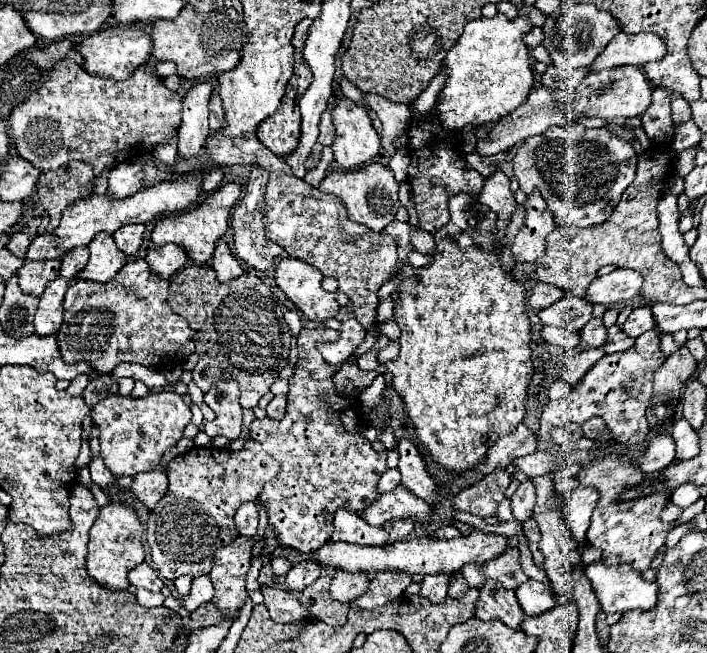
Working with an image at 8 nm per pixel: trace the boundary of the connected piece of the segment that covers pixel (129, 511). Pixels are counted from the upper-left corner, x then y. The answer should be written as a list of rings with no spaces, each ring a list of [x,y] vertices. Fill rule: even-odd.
[[[109,503],[101,507],[95,525],[89,531],[89,555],[87,555],[87,569],[89,575],[107,589],[127,589],[127,573],[145,561],[143,551],[143,525],[131,505],[123,503]]]

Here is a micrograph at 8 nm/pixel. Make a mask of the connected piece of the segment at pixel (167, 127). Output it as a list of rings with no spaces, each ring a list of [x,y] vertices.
[[[71,59],[57,61],[57,67],[49,73],[47,81],[21,105],[17,105],[9,119],[9,137],[15,141],[17,155],[27,159],[41,171],[59,169],[69,161],[85,161],[93,167],[93,173],[99,177],[101,173],[113,169],[115,165],[131,160],[138,151],[153,151],[159,143],[167,141],[181,123],[181,97],[175,91],[169,91],[163,81],[149,73],[145,67],[133,71],[133,75],[125,81],[93,77],[81,65]]]

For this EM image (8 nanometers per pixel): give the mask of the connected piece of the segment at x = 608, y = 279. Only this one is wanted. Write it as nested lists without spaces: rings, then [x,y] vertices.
[[[615,269],[609,275],[595,277],[585,293],[585,299],[589,303],[601,303],[601,305],[613,305],[619,301],[629,301],[631,297],[641,293],[643,277],[639,271],[631,269]]]

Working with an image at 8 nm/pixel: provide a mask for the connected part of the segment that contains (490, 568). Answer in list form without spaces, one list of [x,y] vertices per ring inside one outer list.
[[[509,547],[501,557],[497,557],[497,559],[491,559],[491,561],[485,561],[485,563],[471,563],[471,565],[465,565],[463,567],[463,571],[459,571],[459,573],[463,573],[463,577],[467,579],[467,583],[469,583],[469,587],[479,587],[479,575],[483,577],[483,579],[495,579],[495,581],[499,581],[505,589],[515,589],[519,583],[525,583],[529,577],[523,573],[523,569],[521,569],[521,553],[519,553],[519,547]]]

